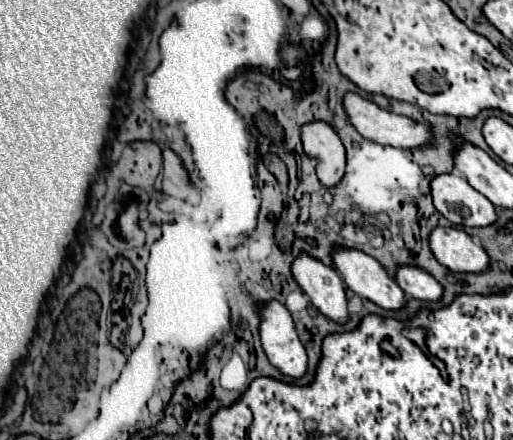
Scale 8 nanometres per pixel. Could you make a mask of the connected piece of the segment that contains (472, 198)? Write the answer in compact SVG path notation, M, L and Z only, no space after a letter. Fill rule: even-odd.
M459 173L437 175L431 181L435 209L453 225L487 227L497 221L495 205L475 191Z

